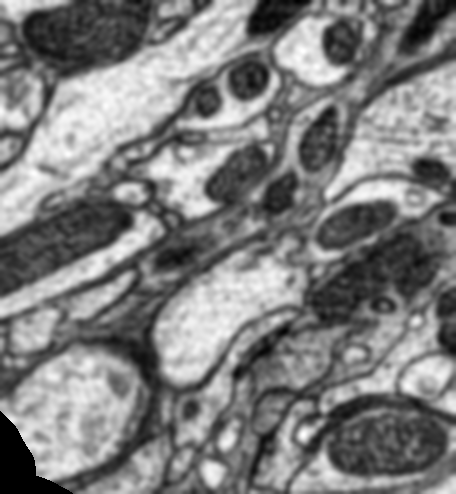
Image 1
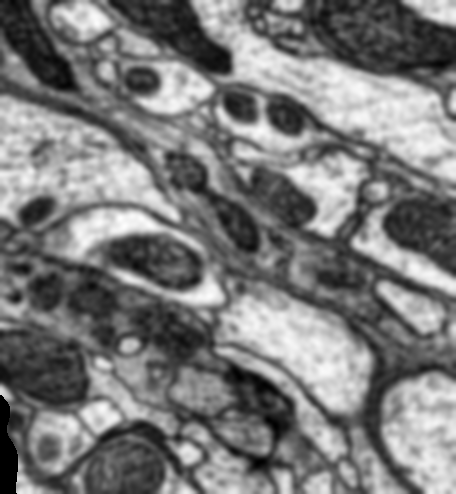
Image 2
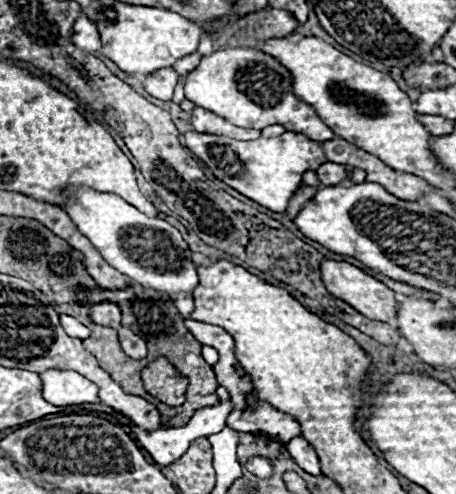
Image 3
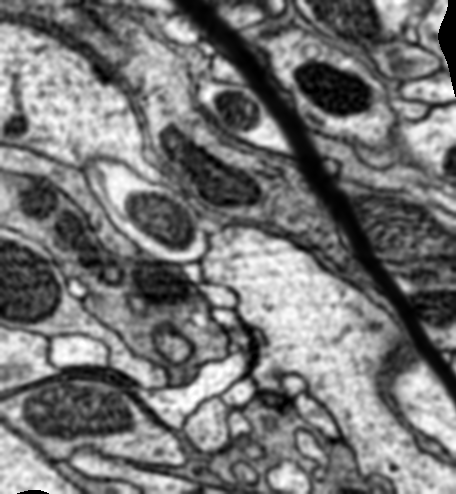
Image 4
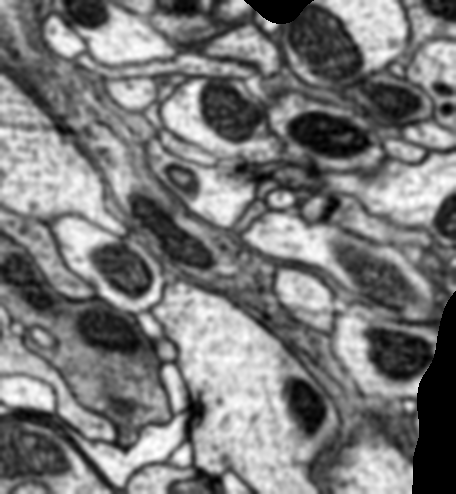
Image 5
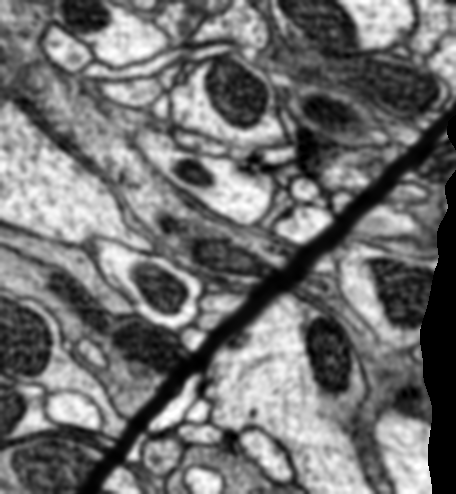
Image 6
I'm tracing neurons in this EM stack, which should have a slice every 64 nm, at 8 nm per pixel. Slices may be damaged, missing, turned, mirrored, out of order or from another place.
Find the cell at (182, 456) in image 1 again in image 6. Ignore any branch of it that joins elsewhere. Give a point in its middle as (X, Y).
(272, 461)

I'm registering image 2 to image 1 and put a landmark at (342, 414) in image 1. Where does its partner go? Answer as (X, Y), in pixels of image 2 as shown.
(155, 434)

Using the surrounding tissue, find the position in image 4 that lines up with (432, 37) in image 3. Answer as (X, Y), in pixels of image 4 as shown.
(412, 23)

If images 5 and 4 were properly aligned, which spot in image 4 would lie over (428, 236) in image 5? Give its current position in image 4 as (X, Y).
(442, 184)

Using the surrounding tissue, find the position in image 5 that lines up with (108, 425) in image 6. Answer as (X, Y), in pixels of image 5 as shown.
(66, 411)

